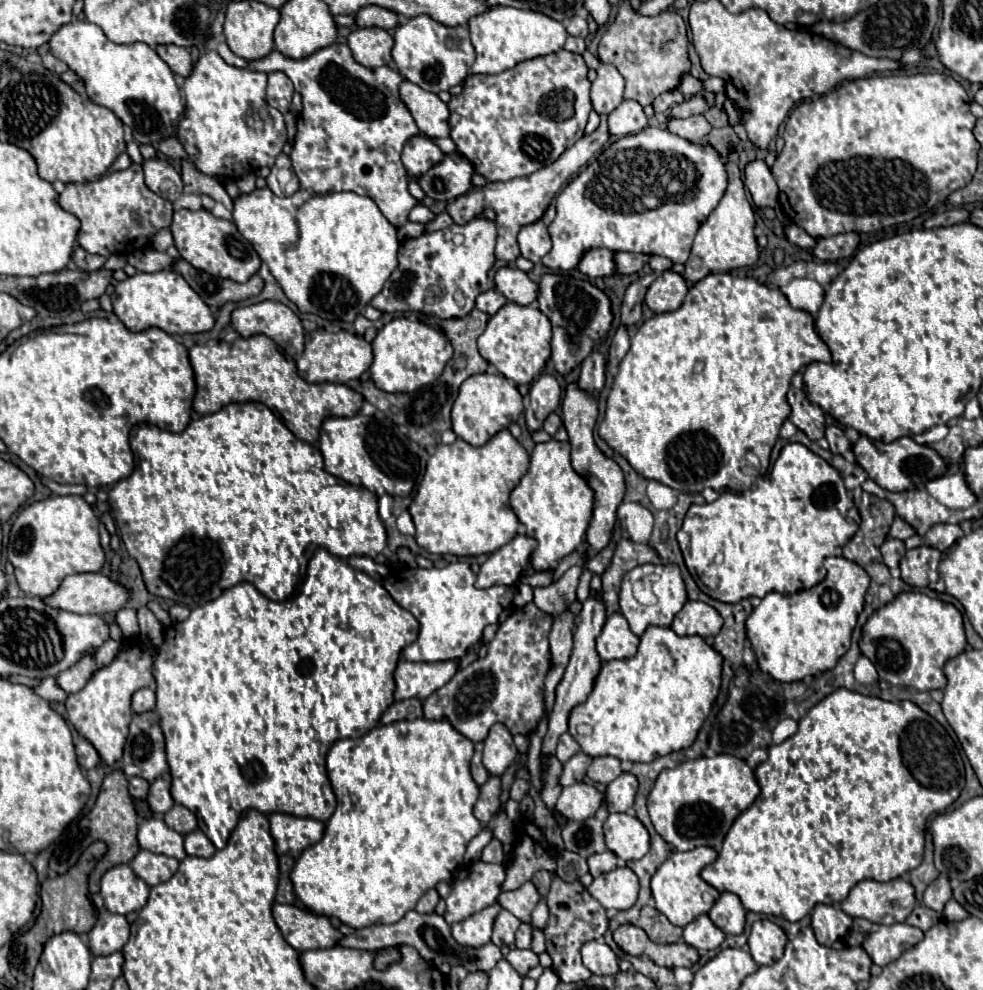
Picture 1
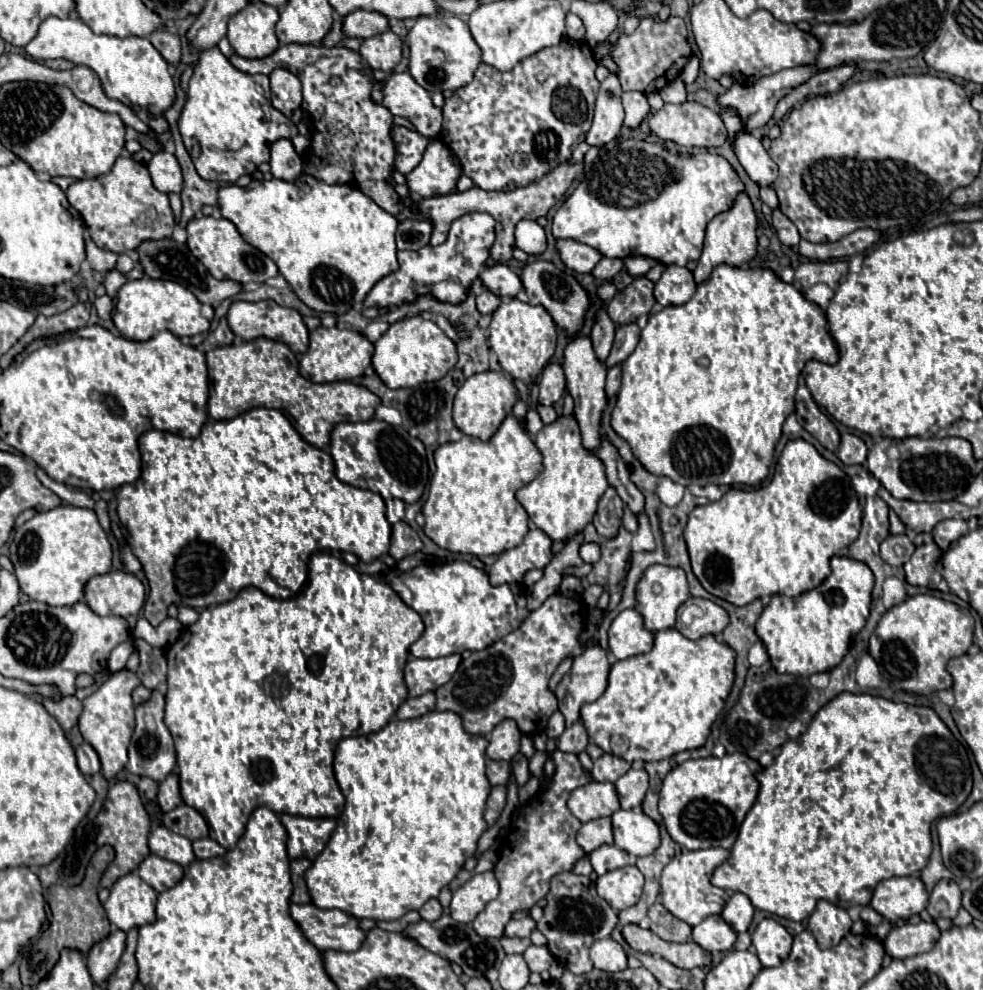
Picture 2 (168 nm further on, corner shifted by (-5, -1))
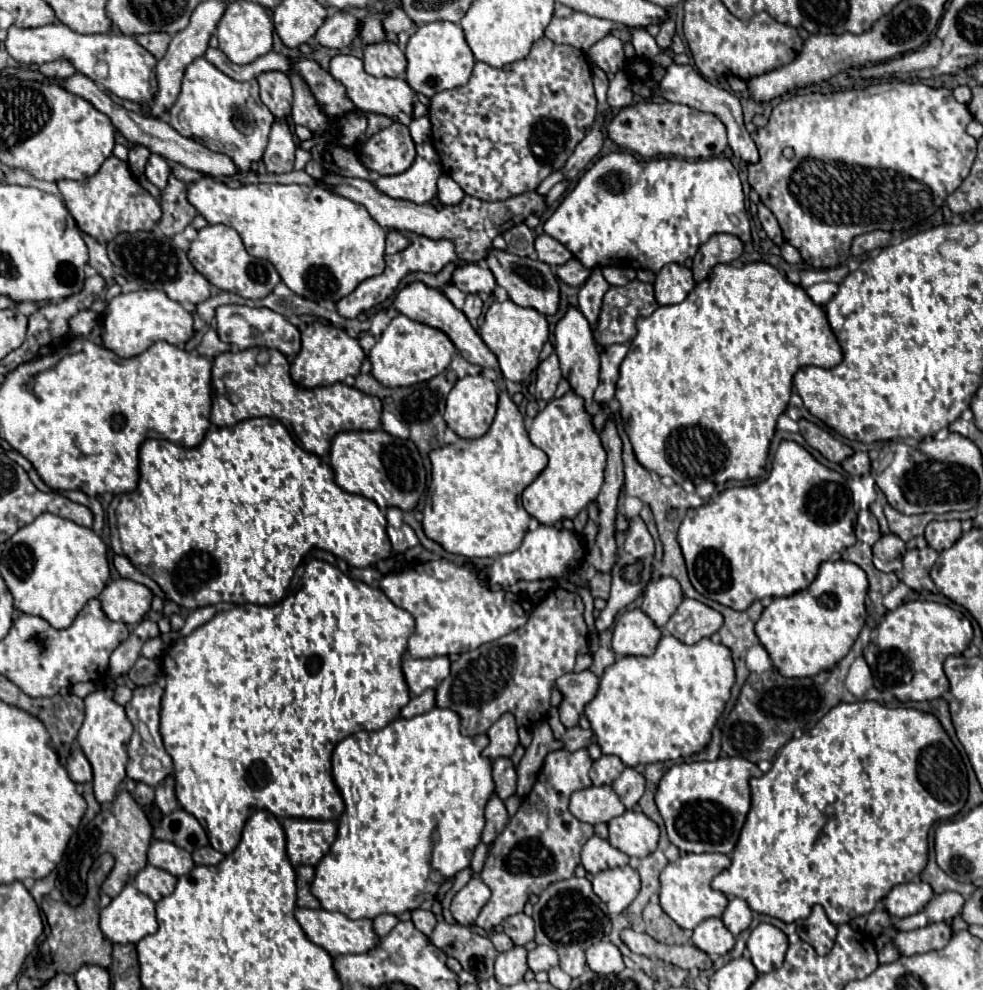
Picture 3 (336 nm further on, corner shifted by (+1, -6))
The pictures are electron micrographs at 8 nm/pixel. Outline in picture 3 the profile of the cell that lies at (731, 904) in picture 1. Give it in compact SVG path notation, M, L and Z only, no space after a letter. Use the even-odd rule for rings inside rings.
M733 897L729 901L725 913L723 913L723 923L733 935L739 935L741 931L745 931L751 925L751 909L749 909L749 905L743 899Z

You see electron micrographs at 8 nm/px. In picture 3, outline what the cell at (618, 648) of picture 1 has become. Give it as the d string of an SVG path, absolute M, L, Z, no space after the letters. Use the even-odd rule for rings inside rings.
M641 609L625 611L613 629L613 649L617 655L653 655L661 639L661 629Z

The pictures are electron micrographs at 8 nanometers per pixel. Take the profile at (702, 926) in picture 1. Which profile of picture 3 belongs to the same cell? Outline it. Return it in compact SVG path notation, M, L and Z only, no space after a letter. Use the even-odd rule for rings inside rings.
M711 917L695 927L693 945L707 955L725 955L735 947L735 937L719 917Z

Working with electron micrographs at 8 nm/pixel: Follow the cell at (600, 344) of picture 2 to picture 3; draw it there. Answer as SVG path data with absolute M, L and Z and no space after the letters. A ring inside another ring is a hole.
M595 267L595 269L591 269L591 275L587 277L585 285L579 291L579 309L589 319L591 327L597 325L597 317L599 317L599 311L601 311L601 299L607 293L609 287L611 285L601 275L601 269Z

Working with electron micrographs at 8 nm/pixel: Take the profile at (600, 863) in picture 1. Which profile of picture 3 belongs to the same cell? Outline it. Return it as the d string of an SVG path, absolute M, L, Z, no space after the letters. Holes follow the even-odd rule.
M593 835L583 851L581 851L581 865L589 871L589 873L599 873L603 869L611 869L611 867L621 867L629 861L629 857L625 853L621 853L619 849L611 847L611 843L607 839L601 839L597 835Z

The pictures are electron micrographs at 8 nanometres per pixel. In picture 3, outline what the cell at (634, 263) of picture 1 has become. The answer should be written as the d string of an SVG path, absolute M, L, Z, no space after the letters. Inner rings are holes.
M569 259L565 265L559 265L555 269L555 273L563 283L567 283L571 287L581 287L591 271L585 269L577 259Z

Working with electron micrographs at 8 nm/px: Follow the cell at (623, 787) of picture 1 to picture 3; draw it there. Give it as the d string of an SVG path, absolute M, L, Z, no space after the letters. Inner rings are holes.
M627 767L619 779L613 783L613 789L615 793L619 795L621 803L627 807L627 809L633 809L637 805L637 801L641 799L643 791L645 791L645 777L637 771L637 769L631 769Z

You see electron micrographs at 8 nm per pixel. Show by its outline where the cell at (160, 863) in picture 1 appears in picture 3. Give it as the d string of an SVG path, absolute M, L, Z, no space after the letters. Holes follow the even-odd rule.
M147 865L143 871L139 871L139 875L135 877L135 887L145 893L149 899L153 899L155 903L167 895L171 895L171 891L175 889L177 877L173 877L171 873L157 869L153 865Z

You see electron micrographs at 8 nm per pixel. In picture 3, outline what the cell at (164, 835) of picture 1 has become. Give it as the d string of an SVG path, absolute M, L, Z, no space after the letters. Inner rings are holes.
M153 841L149 847L149 863L157 869L163 869L175 877L187 875L195 863L191 859L191 853L185 849L167 843L167 841Z

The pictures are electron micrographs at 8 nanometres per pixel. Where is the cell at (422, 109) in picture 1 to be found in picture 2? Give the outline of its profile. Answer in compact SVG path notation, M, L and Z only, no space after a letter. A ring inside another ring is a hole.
M409 72L389 76L385 82L383 104L391 110L391 114L407 118L423 136L435 138L441 134L441 108L433 104L431 94L421 88Z

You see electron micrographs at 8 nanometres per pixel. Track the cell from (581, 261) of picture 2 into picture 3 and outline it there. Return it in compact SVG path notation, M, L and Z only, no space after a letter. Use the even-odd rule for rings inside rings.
M547 233L535 237L535 253L537 253L539 261L543 261L543 263L547 263L551 267L563 265L573 257L557 239L549 237Z

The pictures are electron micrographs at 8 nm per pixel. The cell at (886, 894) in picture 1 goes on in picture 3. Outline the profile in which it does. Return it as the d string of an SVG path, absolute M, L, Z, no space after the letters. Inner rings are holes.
M903 883L891 889L885 897L885 907L893 917L909 917L919 913L933 897L933 889L927 883Z

